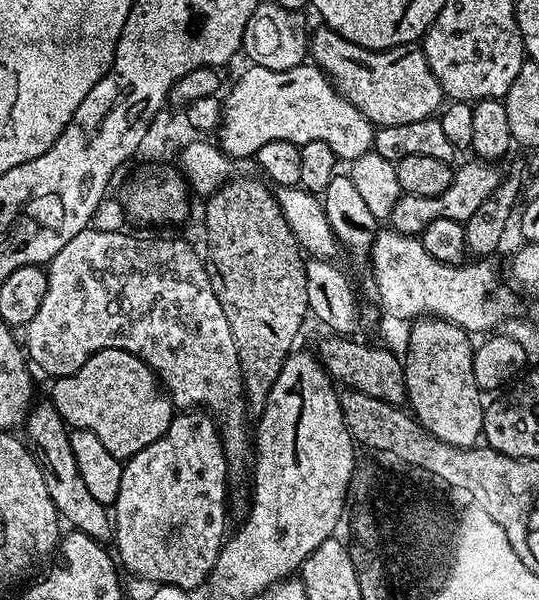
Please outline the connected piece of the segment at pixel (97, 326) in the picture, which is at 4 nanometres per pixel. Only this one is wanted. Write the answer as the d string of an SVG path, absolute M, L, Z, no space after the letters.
M89 228L78 232L74 240L68 241L62 252L54 256L46 266L48 272L48 287L46 296L42 300L42 308L38 308L38 316L30 320L23 331L26 354L32 357L32 362L44 374L49 374L49 379L55 380L65 378L82 364L91 354L97 354L103 350L125 350L136 357L142 359L145 364L152 369L152 373L162 383L167 395L172 400L173 407L176 408L203 408L214 415L215 421L220 428L220 438L224 442L224 453L228 455L228 472L233 483L240 482L244 478L244 465L249 465L250 455L254 446L250 441L250 430L244 427L244 414L246 415L246 391L244 388L244 374L240 371L240 361L238 360L238 348L234 344L234 332L230 332L230 320L226 320L226 312L222 312L222 304L218 304L218 296L214 296L214 288L210 284L208 268L203 257L200 258L192 251L192 246L182 239L176 238L144 238L139 242L132 234L119 234L116 230L95 230Z

